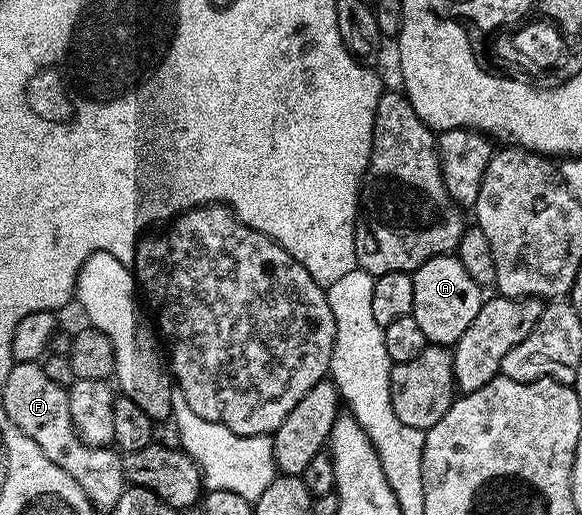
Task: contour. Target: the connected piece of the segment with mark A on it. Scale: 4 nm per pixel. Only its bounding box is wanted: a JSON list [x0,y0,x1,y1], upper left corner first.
[412,255,484,347]

